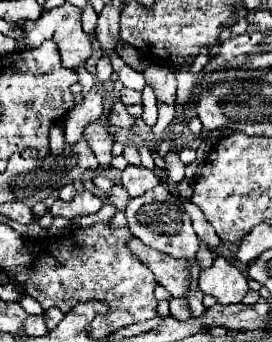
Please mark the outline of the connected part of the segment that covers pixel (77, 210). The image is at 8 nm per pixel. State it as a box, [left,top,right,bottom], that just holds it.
[50,192,102,220]

